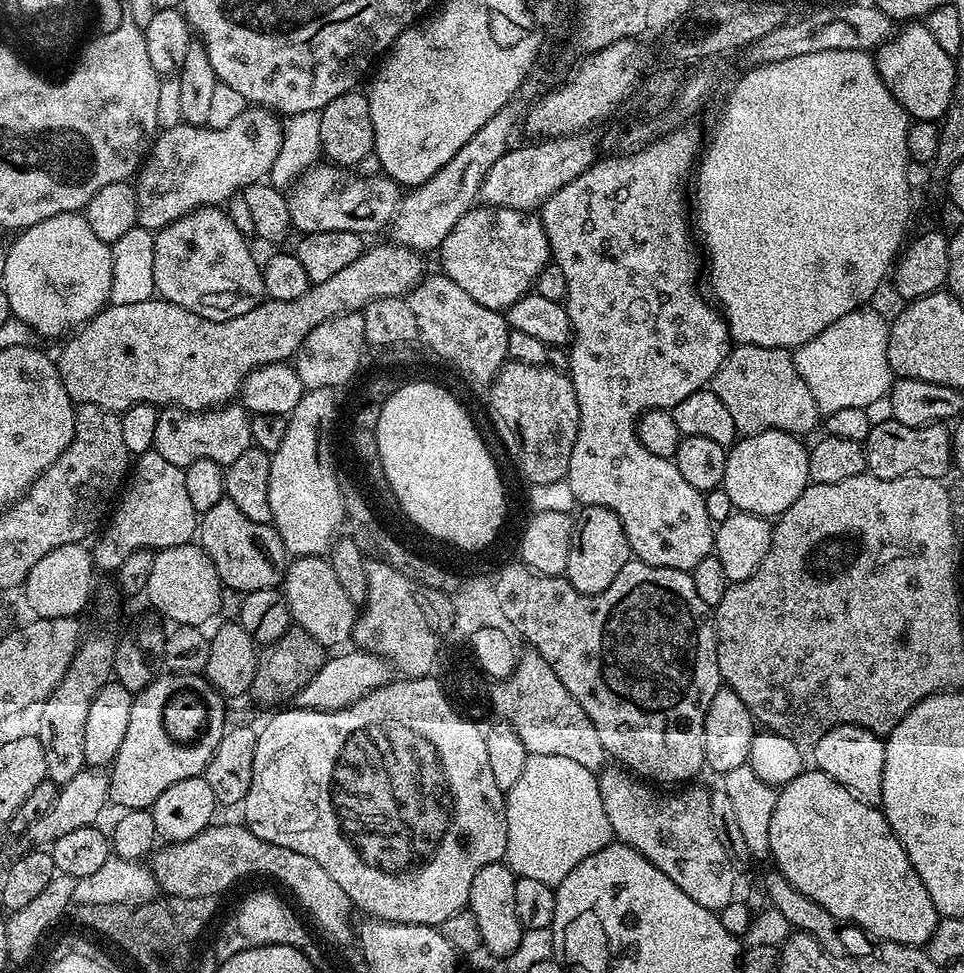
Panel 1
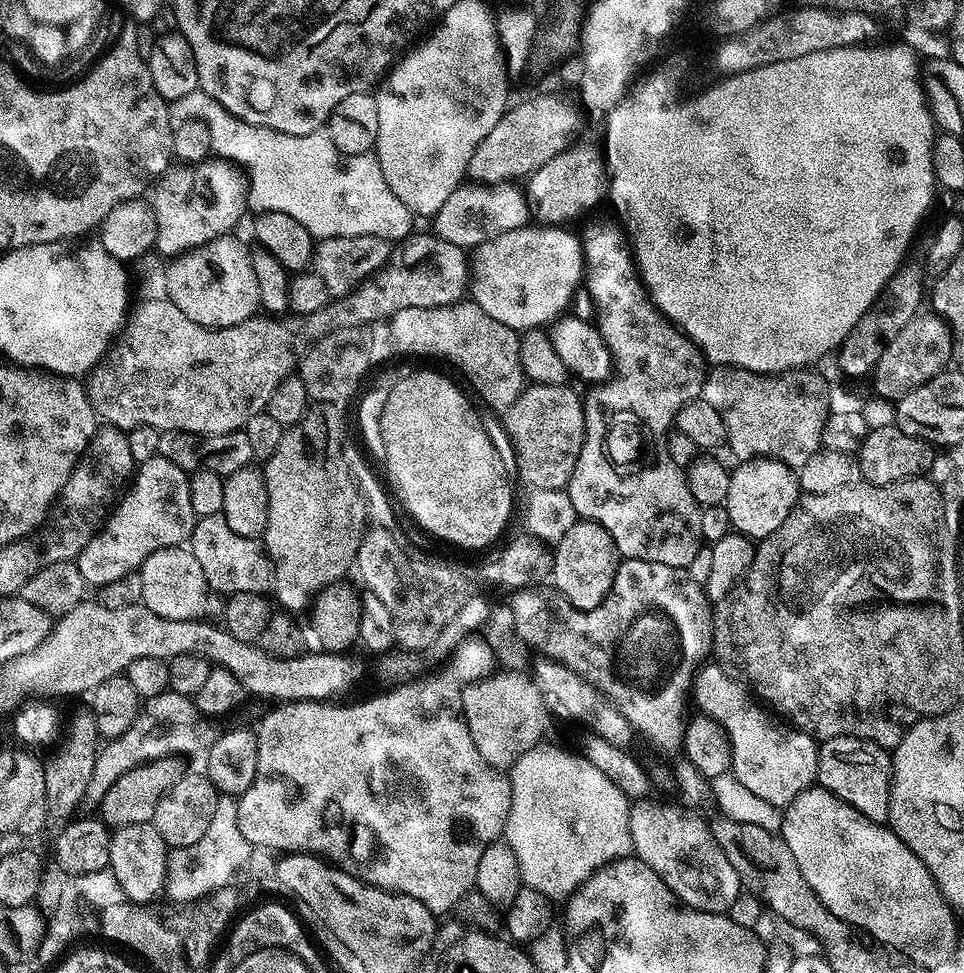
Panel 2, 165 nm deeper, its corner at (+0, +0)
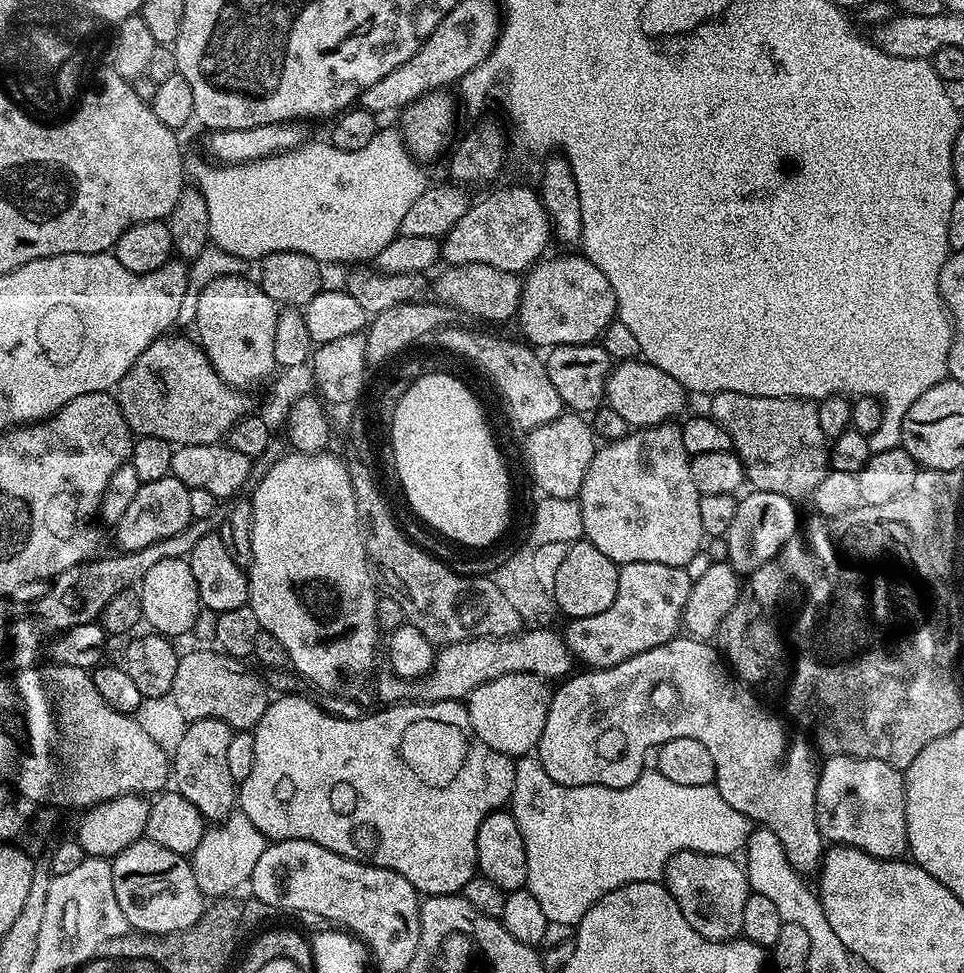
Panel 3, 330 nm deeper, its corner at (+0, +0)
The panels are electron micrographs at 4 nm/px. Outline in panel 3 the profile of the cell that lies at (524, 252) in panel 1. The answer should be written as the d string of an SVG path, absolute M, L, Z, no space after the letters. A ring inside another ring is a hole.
M583 254L548 259L544 258L533 264L527 269L522 280L518 321L520 320L520 328L524 331L523 339L529 345L539 346L544 350L557 348L563 344L597 343L609 324L617 319L616 299L608 275L602 274L602 270L598 270L598 266L594 266L594 262L590 262Z

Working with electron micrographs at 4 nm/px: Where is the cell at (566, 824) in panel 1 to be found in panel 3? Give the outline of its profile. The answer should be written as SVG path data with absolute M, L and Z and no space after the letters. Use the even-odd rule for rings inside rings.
M529 754L515 761L510 811L514 822L518 822L518 830L526 846L526 887L534 898L538 898L538 906L542 906L549 925L579 924L594 902L610 894L610 890L618 890L618 886L659 881L668 860L679 852L735 857L747 845L752 833L753 821L748 820L746 814L738 814L738 810L734 810L734 806L730 806L712 784L678 786L678 782L662 778L660 772L645 770L625 788L607 788L597 784L566 786L557 777L555 780L534 757Z

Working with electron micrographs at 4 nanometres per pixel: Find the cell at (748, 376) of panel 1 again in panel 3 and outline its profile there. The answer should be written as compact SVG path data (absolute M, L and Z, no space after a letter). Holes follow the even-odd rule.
M737 392L711 393L712 419L730 434L732 451L744 464L747 483L758 492L773 492L793 502L807 501L818 482L830 470L829 441L825 439L818 420L817 405L810 400L762 398Z

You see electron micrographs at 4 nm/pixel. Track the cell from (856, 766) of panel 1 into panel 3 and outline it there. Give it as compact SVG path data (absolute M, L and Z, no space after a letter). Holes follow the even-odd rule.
M827 757L816 777L816 821L820 835L833 845L857 848L879 860L901 859L908 852L901 769L870 758Z

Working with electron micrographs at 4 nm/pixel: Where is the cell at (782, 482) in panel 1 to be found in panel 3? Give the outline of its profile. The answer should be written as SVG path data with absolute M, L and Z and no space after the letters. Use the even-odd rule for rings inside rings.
M749 491L749 496L739 497L734 510L734 522L730 522L730 530L726 537L728 543L727 563L735 572L751 574L758 571L766 562L770 562L786 542L797 535L796 508L790 498L773 492Z

